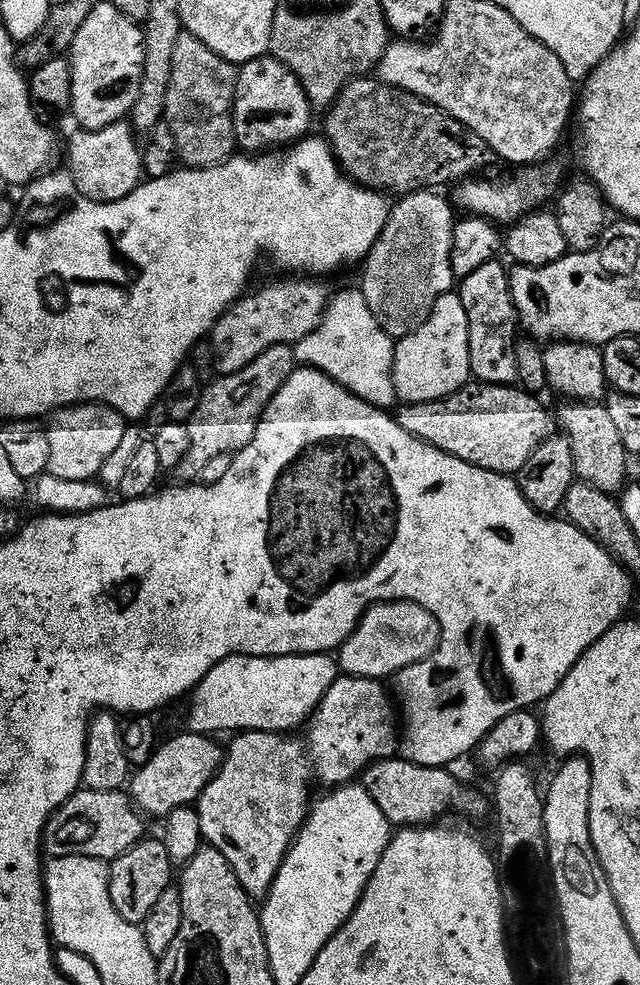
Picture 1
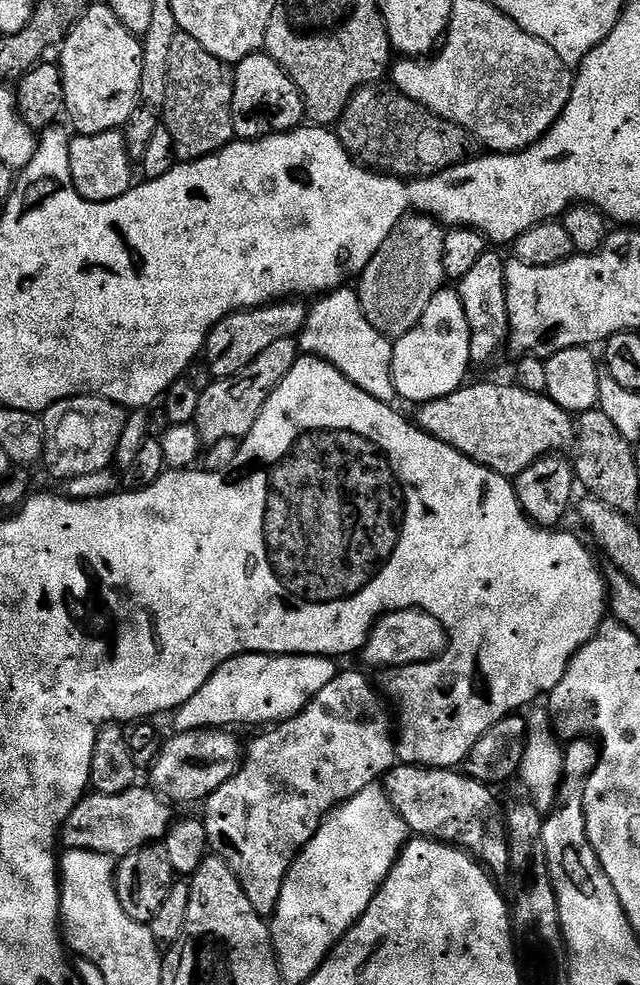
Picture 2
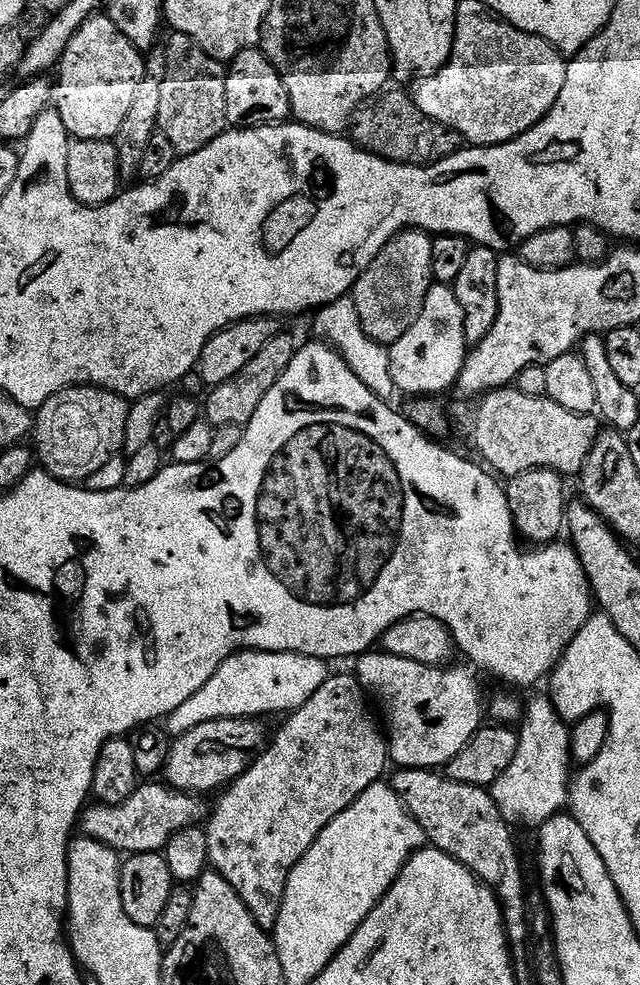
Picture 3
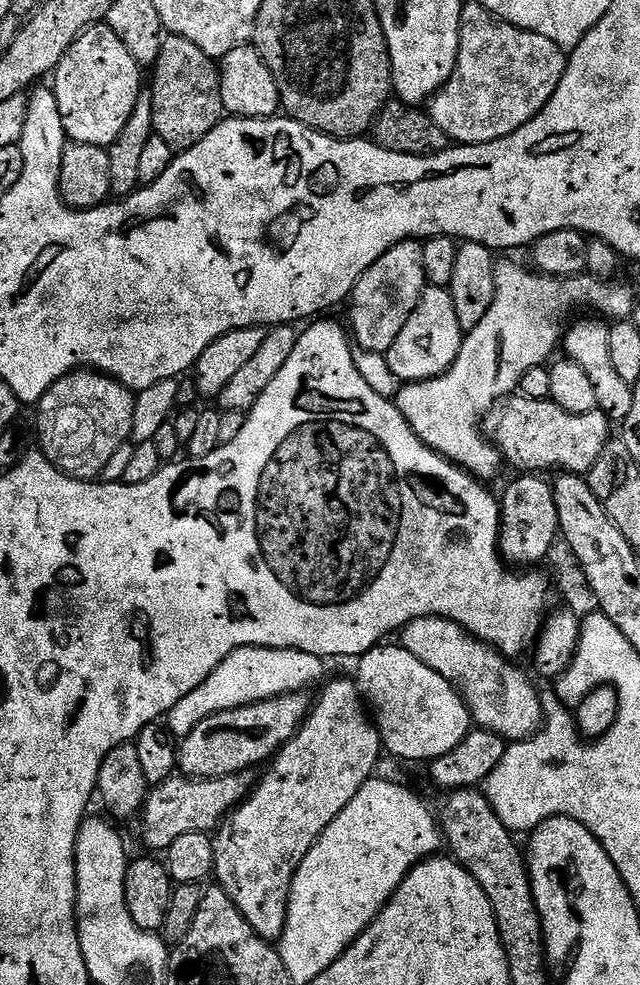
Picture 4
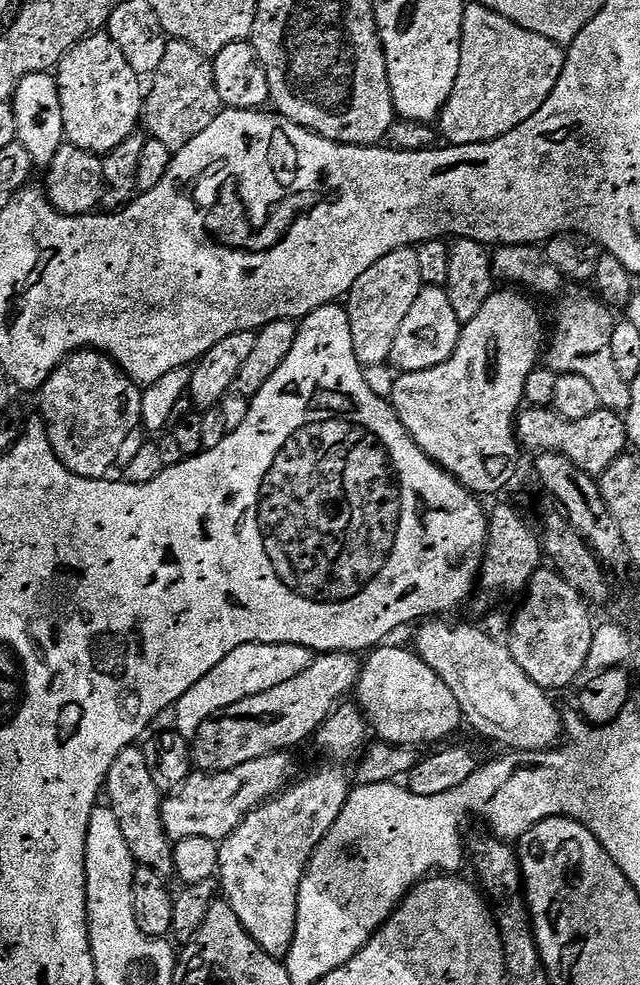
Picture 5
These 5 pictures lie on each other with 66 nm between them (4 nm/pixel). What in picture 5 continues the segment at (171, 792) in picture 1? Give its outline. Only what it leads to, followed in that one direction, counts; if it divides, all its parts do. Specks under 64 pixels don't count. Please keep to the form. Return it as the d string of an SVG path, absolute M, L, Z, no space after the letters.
M326 652L312 658L310 666L306 666L306 670L302 670L296 678L226 706L220 713L202 722L202 726L198 726L198 734L191 736L193 765L201 772L234 770L234 766L242 766L242 762L254 762L254 758L266 758L266 754L295 749L295 744L302 743L307 736L309 739L347 697L344 695L355 689L361 665L361 657L355 652Z

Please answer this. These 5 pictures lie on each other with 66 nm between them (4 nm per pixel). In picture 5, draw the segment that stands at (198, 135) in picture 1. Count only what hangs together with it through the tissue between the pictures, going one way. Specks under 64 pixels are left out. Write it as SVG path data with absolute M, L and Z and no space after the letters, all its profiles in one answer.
M169 39L166 54L158 70L151 73L151 80L152 85L149 88L147 85L144 97L142 128L151 139L162 142L174 154L182 150L186 142L194 142L222 110L218 86L214 86L214 66L210 57L190 46L190 42Z

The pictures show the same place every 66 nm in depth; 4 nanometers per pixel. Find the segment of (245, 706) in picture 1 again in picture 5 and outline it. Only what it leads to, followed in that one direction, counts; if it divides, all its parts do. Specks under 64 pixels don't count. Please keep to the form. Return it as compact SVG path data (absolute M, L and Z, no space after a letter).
M247 644L226 654L222 662L218 662L204 678L194 682L194 686L190 686L190 690L186 690L186 694L182 694L182 698L174 705L175 731L191 738L198 734L198 726L202 726L202 722L217 715L226 706L242 702L242 698L262 694L262 690L270 690L270 686L280 686L282 682L296 678L302 670L306 670L306 666L310 666L312 658L309 655L280 656L280 652L282 648L278 644Z

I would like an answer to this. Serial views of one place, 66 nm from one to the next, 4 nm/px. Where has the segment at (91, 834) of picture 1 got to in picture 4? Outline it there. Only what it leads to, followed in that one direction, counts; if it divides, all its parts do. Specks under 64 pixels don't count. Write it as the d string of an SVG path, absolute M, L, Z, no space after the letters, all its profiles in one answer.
M251 771L235 772L229 776L200 780L176 774L171 780L155 785L149 791L142 815L139 817L140 832L144 835L145 842L152 848L167 850L174 842L174 838L182 838L182 834L215 833L228 813L237 808L243 800L247 800L249 792L254 787L252 775Z

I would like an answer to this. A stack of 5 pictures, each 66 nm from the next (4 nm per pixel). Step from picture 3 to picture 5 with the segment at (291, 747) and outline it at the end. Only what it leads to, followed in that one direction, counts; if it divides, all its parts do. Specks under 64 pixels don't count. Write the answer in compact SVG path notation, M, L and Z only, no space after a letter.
M341 703L333 709L328 720L314 733L314 741L316 740L317 746L320 747L321 754L332 764L320 764L313 772L306 773L304 777L301 775L284 791L248 813L248 817L225 840L219 841L219 891L223 899L227 900L230 910L238 914L238 922L242 922L246 934L250 934L250 938L254 938L254 942L258 942L258 946L262 946L266 954L277 958L287 957L292 945L296 929L298 890L304 877L304 870L308 867L310 858L316 853L322 838L334 826L338 814L342 814L348 801L350 772L340 764L346 763L347 760L355 761L369 739L367 736L370 736L370 728L365 721L364 713L355 703L348 703Z

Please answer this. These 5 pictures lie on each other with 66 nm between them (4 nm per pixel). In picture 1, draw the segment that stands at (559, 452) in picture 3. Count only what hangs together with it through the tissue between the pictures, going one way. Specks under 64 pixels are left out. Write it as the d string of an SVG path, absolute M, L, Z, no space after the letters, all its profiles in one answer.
M472 382L459 388L454 395L444 400L435 400L425 404L404 404L399 409L398 419L402 430L414 434L414 438L454 458L462 458L462 462L470 462L482 470L491 472L519 474L522 466L530 462L530 454L534 454L534 450L538 450L538 446L542 446L542 442L554 432L553 413L551 416L536 400L539 399L533 393L526 392L519 386Z

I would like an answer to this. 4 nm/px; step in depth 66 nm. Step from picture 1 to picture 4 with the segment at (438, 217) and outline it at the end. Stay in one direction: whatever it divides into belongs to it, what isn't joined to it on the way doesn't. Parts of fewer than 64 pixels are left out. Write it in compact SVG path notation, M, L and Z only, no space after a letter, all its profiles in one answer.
M413 238L386 250L386 254L358 278L350 297L350 332L359 351L387 354L398 334L402 334L402 326L406 326L410 314L414 314L425 287L421 241Z

